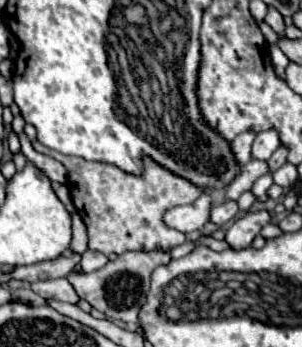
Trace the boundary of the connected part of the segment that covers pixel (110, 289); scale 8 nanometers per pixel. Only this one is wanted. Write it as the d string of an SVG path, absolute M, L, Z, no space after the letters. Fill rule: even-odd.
M125 251L115 261L109 261L105 267L93 273L77 273L71 271L67 275L69 283L75 287L77 295L85 299L93 309L101 311L107 319L119 319L123 323L137 323L137 315L141 305L145 303L145 295L149 293L149 275L157 265L169 263L169 255L163 251Z

